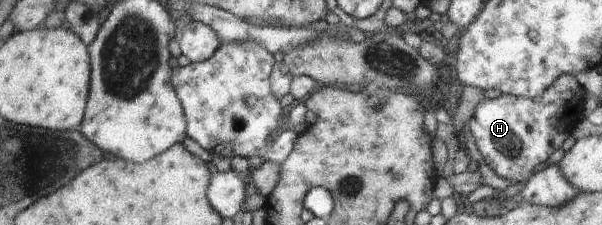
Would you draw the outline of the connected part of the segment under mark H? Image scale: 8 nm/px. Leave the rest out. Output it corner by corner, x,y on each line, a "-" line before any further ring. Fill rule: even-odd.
562,74
537,98
501,94
481,100
468,118
478,151
484,163
513,184
527,182
536,165
544,163
562,147
575,125
584,118
585,89
572,74

